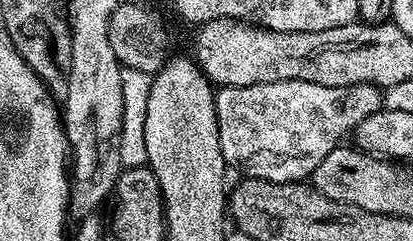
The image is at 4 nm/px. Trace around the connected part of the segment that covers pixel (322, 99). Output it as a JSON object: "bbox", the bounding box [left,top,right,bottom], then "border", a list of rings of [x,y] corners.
{"bbox":[215,81,384,182],"border":[[[285,81],[279,82],[263,82],[254,83],[251,86],[241,86],[241,87],[222,87],[215,94],[215,112],[218,114],[218,133],[219,133],[219,144],[221,145],[223,159],[229,165],[235,165],[235,163],[241,165],[243,163],[259,163],[263,159],[267,158],[273,153],[279,153],[281,151],[289,151],[289,155],[293,158],[293,168],[290,169],[288,175],[294,182],[302,182],[307,178],[312,176],[315,168],[319,167],[323,159],[331,153],[331,151],[340,146],[340,143],[344,140],[343,136],[347,136],[354,132],[354,129],[358,124],[364,121],[367,117],[376,112],[384,110],[384,90],[379,88],[372,83],[358,83],[355,86],[325,86],[314,84],[309,81]]]}

